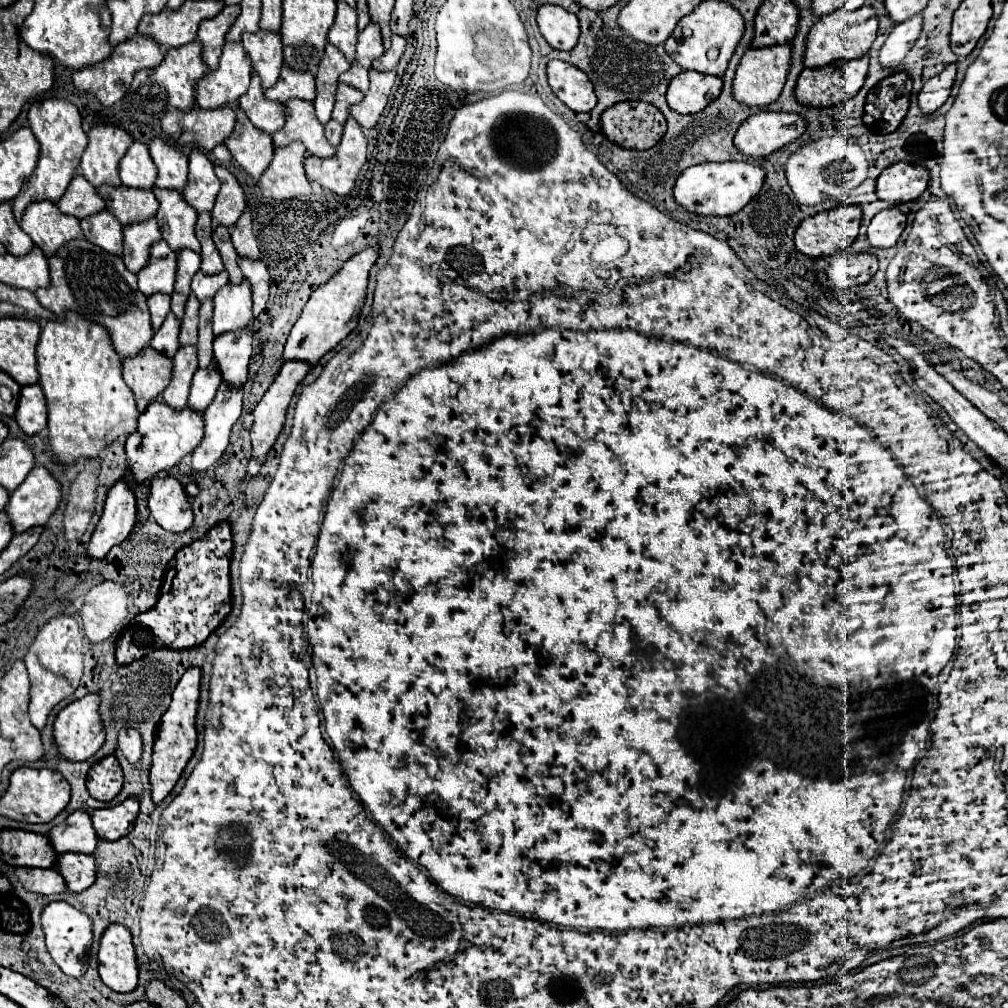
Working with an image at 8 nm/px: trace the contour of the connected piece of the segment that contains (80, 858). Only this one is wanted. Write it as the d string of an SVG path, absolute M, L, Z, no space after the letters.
M65 854L57 862L59 874L65 878L71 892L87 890L97 878L97 864L91 854Z

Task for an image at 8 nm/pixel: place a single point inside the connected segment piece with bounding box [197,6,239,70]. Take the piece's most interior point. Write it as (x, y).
(212, 32)

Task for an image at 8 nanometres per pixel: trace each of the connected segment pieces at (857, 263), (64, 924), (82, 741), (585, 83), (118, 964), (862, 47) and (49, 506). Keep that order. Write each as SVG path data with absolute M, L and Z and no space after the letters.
M863 252L863 254L853 254L851 256L851 276L855 278L855 282L857 284L865 284L865 282L869 282L869 278L877 272L877 256L873 256L873 254L867 254L867 252Z
M51 902L43 910L41 922L43 922L47 950L53 956L53 960L59 964L59 968L69 976L75 976L75 978L83 976L89 968L87 948L91 948L91 944L93 944L93 922L91 922L91 918L67 902Z
M91 692L71 702L57 714L53 736L59 752L65 758L81 762L103 746L105 728L99 716L99 704L99 694Z
M551 60L547 66L547 74L553 92L571 110L589 112L597 104L591 80L577 66L561 60Z
M111 924L99 946L99 974L103 982L115 992L133 992L139 980L135 946L129 928Z
M865 2L855 12L839 8L839 10L833 10L829 16L821 16L813 24L809 38L807 38L805 66L807 68L821 68L825 64L831 64L833 60L865 56L869 52L875 36L877 36L877 28L879 28L879 20L877 20L877 14L869 2Z
M35 466L25 482L11 492L5 512L11 518L15 532L19 534L33 526L47 524L59 502L61 484L57 478L47 468Z

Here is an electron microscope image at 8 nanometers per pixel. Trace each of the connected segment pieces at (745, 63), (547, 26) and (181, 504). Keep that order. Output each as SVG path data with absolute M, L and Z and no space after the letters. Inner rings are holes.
M777 44L767 48L751 48L741 58L733 80L733 94L747 106L767 106L779 98L791 66L791 44Z
M543 4L537 12L537 24L543 38L557 50L571 50L579 40L579 20L555 4Z
M173 476L153 478L149 488L149 510L157 524L169 532L185 532L193 524L189 494Z

